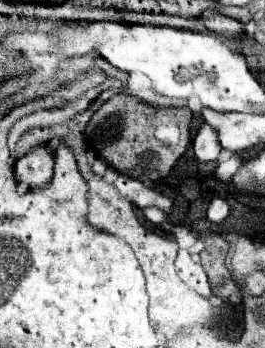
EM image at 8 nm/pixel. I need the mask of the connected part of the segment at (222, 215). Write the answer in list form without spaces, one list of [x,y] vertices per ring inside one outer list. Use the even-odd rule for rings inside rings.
[[[217,197],[214,198],[207,209],[206,218],[212,223],[221,223],[230,214],[230,207],[226,200]]]

